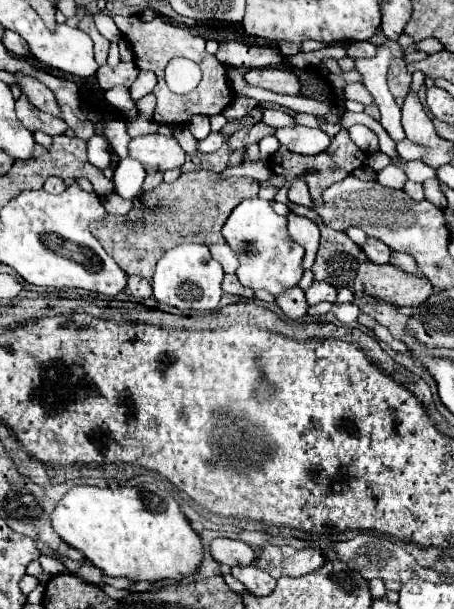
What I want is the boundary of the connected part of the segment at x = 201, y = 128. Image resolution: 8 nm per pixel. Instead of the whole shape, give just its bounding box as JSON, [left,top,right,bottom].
[187,115,211,139]

